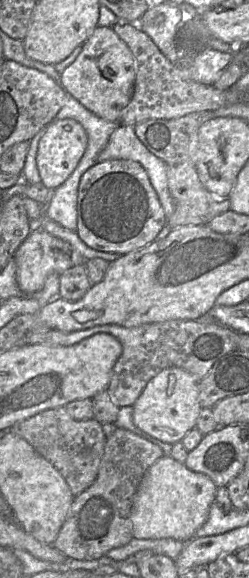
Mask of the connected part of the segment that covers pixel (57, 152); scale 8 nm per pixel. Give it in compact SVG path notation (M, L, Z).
M74 119L54 120L46 126L36 154L41 183L46 188L58 188L73 173L87 141L84 127Z

